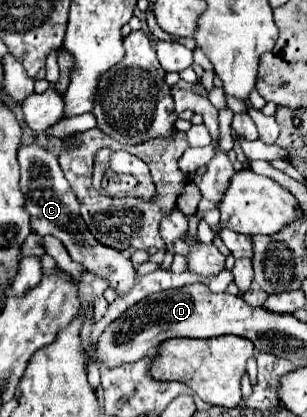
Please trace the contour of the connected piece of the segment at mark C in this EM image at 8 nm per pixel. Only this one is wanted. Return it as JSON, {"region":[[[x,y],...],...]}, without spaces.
{"region":[[[39,145],[21,147],[17,153],[19,165],[21,165],[21,189],[25,193],[25,207],[31,213],[31,229],[37,235],[53,235],[57,237],[65,249],[69,251],[71,259],[79,265],[83,265],[87,271],[95,273],[97,277],[105,279],[111,289],[115,289],[117,295],[125,295],[135,287],[137,271],[133,261],[123,255],[119,249],[107,247],[99,243],[83,223],[83,217],[79,213],[79,203],[75,195],[71,193],[71,187],[67,179],[63,177],[63,171],[59,167],[57,155],[41,149]]]}

